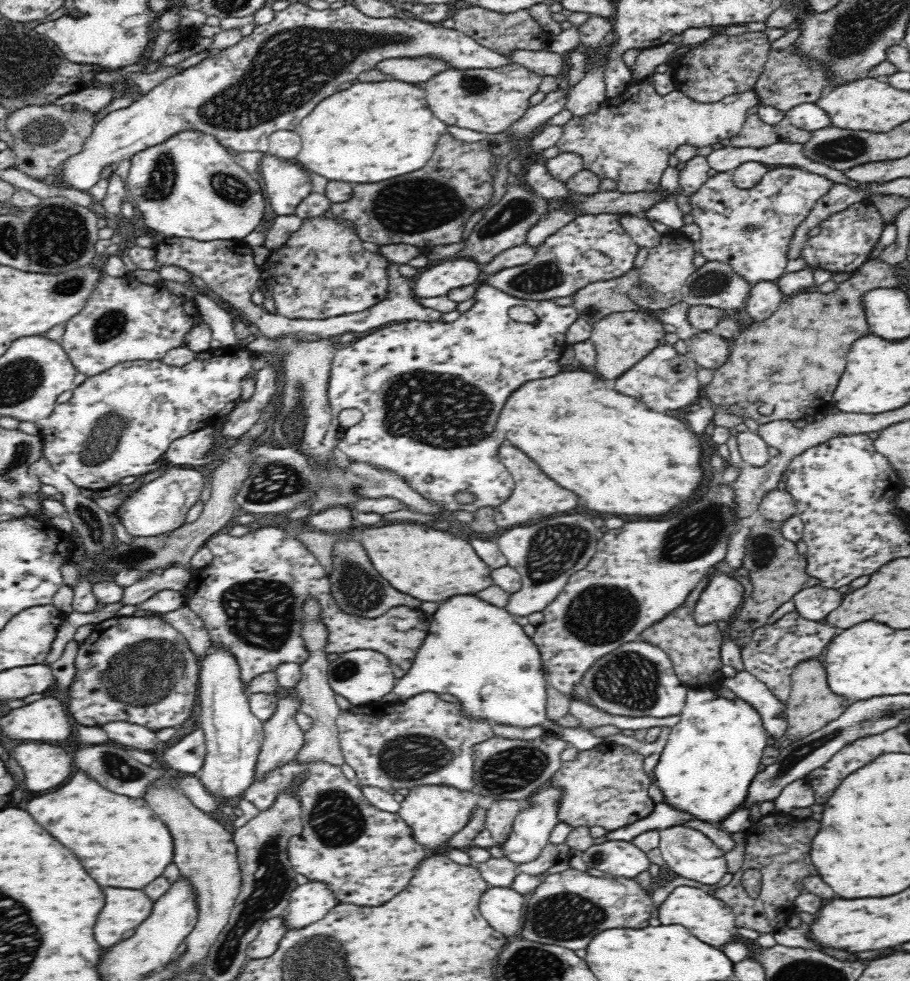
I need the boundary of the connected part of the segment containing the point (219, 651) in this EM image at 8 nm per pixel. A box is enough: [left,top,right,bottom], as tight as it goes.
[196,645,265,801]

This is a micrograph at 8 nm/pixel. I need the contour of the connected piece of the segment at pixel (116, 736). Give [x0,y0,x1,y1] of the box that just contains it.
[101,721,163,752]

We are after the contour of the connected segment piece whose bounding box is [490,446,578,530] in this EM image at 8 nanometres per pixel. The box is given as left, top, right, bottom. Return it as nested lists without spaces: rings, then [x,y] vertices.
[[[502,446],[502,449],[499,451],[499,458],[510,471],[516,486],[512,496],[502,506],[496,507],[491,512],[490,519],[495,523],[498,522],[497,526],[499,528],[508,530],[515,527],[528,526],[532,523],[532,520],[540,520],[544,516],[557,516],[560,512],[570,512],[570,510],[578,508],[578,496],[574,492],[570,492],[570,490],[564,490],[552,478],[542,474],[538,464],[534,464],[518,448]]]

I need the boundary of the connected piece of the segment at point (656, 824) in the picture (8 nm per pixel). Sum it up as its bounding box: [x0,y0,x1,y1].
[604,801,698,843]

